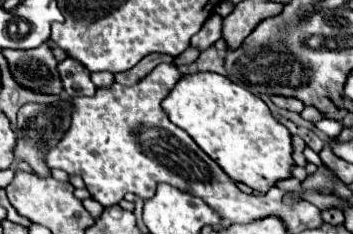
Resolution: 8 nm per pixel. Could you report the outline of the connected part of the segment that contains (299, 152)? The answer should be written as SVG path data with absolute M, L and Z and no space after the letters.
M294 136L294 160L296 160L296 164L302 166L302 168L308 164L308 160L304 158L304 148L306 148L306 142L304 142L302 138Z

